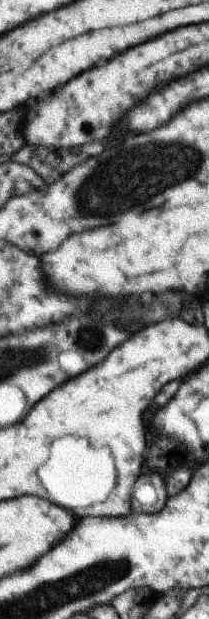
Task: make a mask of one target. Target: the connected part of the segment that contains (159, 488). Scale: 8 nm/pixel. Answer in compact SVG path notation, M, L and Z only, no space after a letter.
M146 469L135 483L132 505L136 513L158 513L166 507L169 498L167 481L162 479L160 472Z

